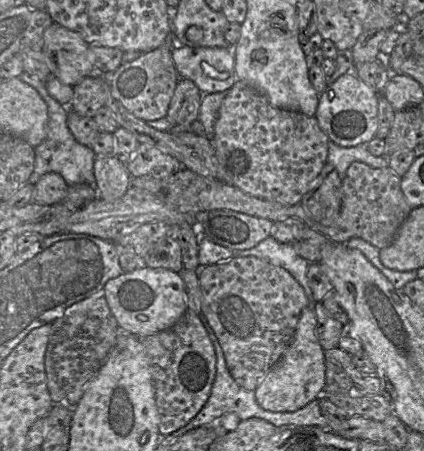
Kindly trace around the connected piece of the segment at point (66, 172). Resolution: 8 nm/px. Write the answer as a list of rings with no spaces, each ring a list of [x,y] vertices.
[[[23,72],[18,78],[33,87],[39,93],[48,109],[47,136],[42,143],[34,147],[34,169],[27,183],[35,184],[43,174],[55,172],[63,177],[68,186],[85,183],[96,190],[96,180],[93,172],[96,155],[89,146],[78,143],[69,130],[67,125],[69,108],[61,105],[51,97],[46,89],[45,82],[40,81],[37,77]]]

